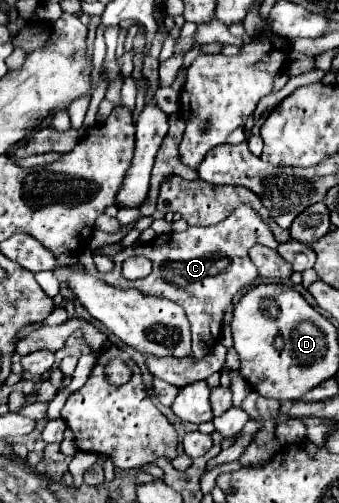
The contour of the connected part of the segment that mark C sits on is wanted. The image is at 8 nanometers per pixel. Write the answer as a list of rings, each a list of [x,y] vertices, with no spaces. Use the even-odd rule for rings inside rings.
[[[242,204],[226,220],[222,220],[216,226],[188,228],[186,232],[168,232],[168,234],[154,238],[152,242],[148,242],[144,246],[126,248],[126,250],[114,254],[112,256],[114,270],[108,274],[102,274],[96,270],[90,250],[84,250],[80,254],[80,264],[84,266],[84,270],[88,274],[102,278],[102,282],[108,282],[110,286],[118,286],[120,290],[136,288],[146,296],[160,296],[160,298],[168,298],[168,300],[180,304],[192,326],[192,356],[196,360],[200,360],[204,354],[208,354],[212,350],[212,346],[220,338],[224,310],[232,304],[236,294],[244,292],[258,278],[258,270],[248,256],[248,250],[254,244],[262,244],[268,248],[278,246],[268,224],[262,222],[250,206]],[[128,256],[146,256],[154,264],[152,274],[148,278],[136,280],[136,282],[124,280],[120,276],[120,270],[122,270],[124,258],[128,258]]]

